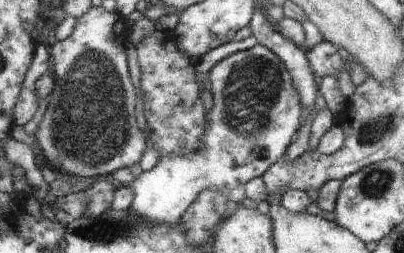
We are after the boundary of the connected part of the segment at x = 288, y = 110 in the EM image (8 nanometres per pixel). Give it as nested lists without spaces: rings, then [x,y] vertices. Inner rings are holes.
[[[262,44],[235,52],[215,64],[207,73],[206,84],[213,97],[213,107],[207,113],[208,125],[201,135],[203,144],[192,154],[168,154],[158,157],[158,163],[131,183],[134,198],[128,208],[133,214],[151,222],[169,226],[178,223],[184,212],[207,188],[212,188],[227,198],[238,185],[260,178],[271,165],[284,157],[286,149],[296,137],[304,120],[301,101],[293,86],[290,74],[282,60]]]

